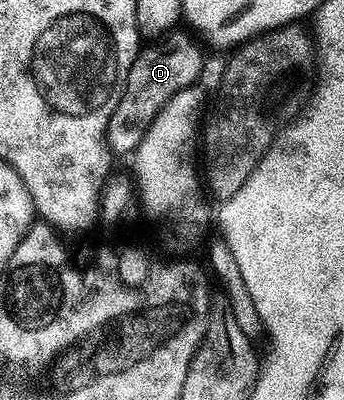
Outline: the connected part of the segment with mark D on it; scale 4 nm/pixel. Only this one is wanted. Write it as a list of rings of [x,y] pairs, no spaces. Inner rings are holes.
[[[181,28],[168,29],[151,46],[143,45],[134,57],[132,68],[128,72],[126,90],[120,96],[120,104],[116,104],[116,112],[112,112],[112,120],[108,120],[106,129],[106,145],[111,155],[133,155],[140,144],[144,132],[152,124],[156,112],[176,96],[184,88],[195,85],[202,74],[202,50],[198,42]]]

